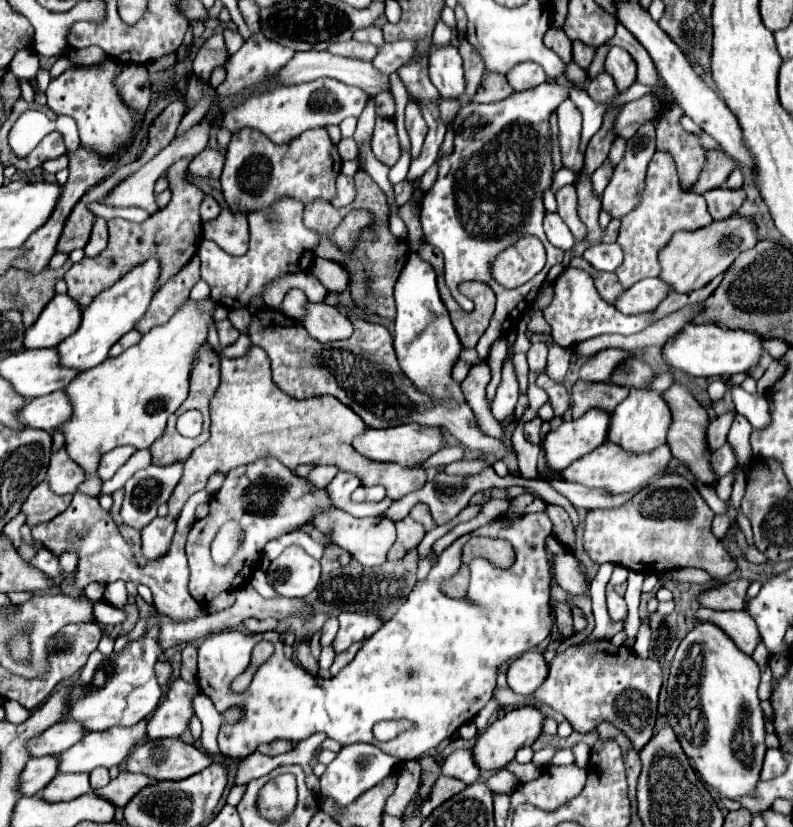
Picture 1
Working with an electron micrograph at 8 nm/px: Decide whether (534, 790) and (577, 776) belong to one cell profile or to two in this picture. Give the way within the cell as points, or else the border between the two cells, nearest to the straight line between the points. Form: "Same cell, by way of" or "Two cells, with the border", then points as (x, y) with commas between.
Same cell, by way of (555, 783)

